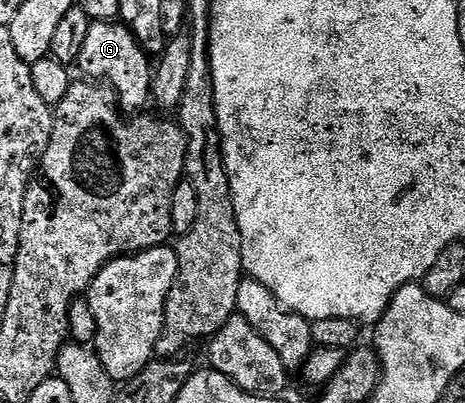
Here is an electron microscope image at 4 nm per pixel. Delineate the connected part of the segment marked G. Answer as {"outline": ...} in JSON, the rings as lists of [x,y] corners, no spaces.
{"outline":[[[120,21],[94,23],[87,33],[83,53],[79,53],[76,66],[81,67],[82,76],[112,87],[117,101],[125,113],[141,113],[150,106],[150,91],[154,79],[154,64],[151,57],[139,45],[131,29]]]}

